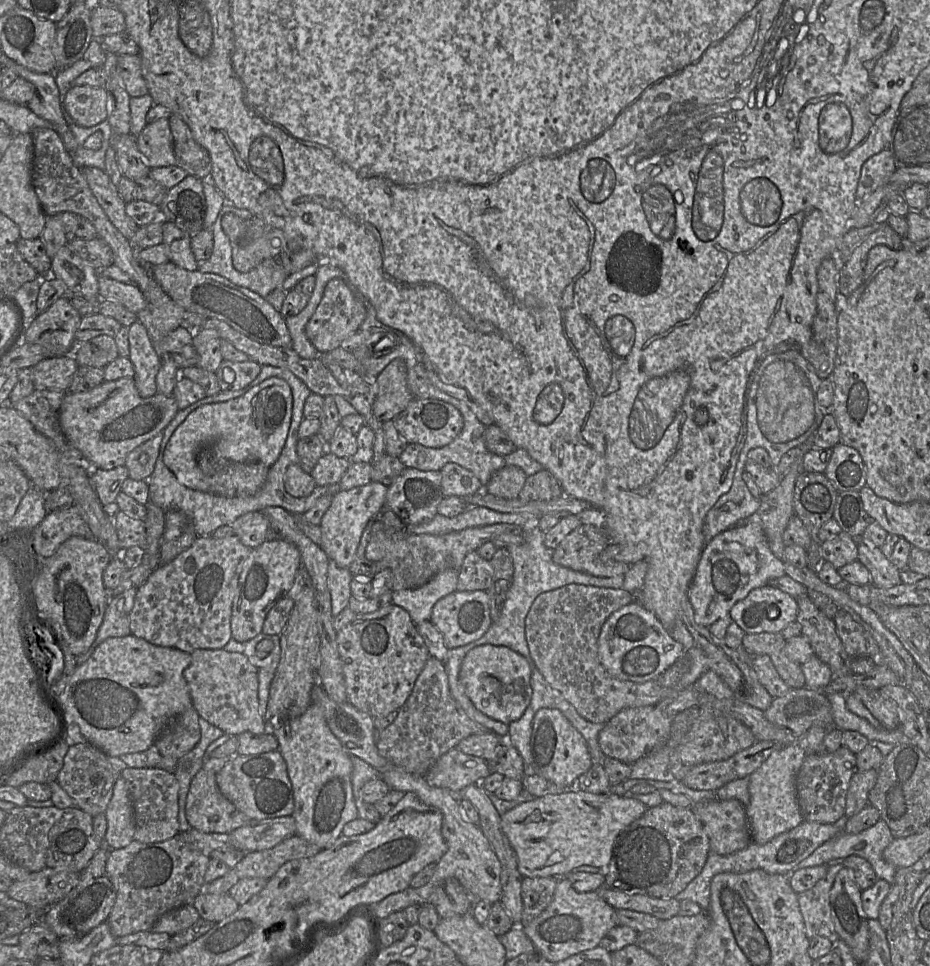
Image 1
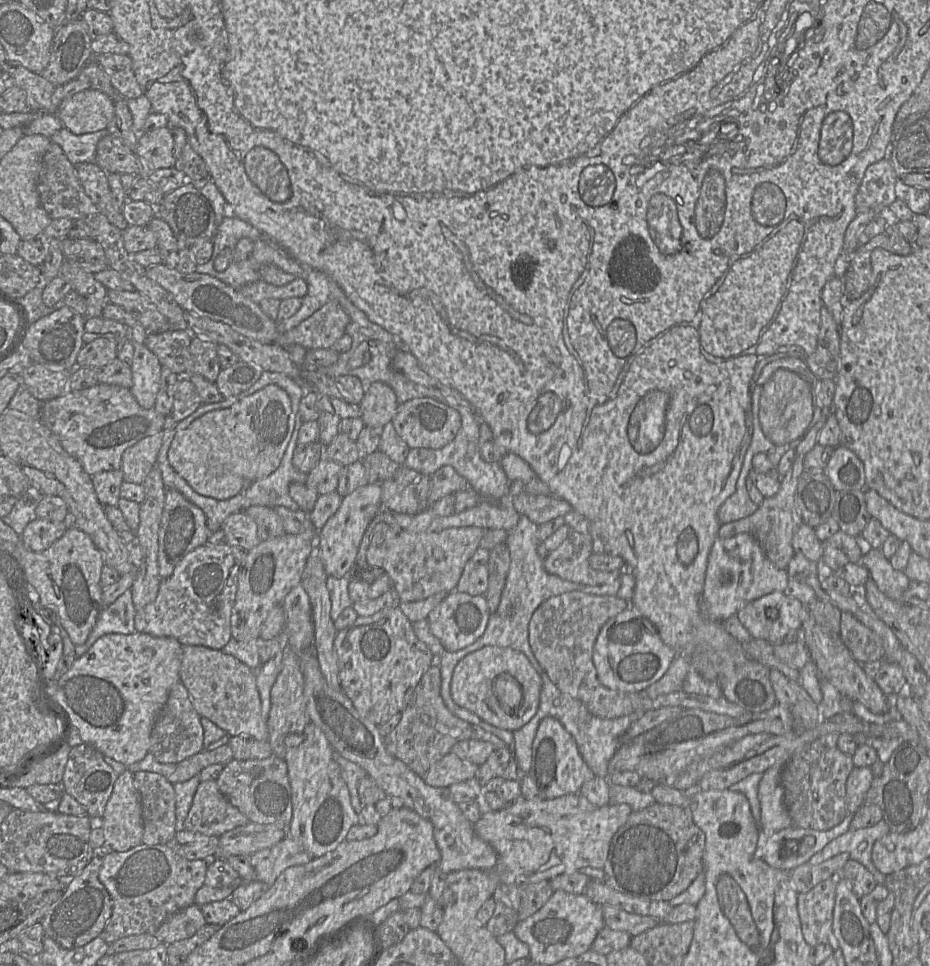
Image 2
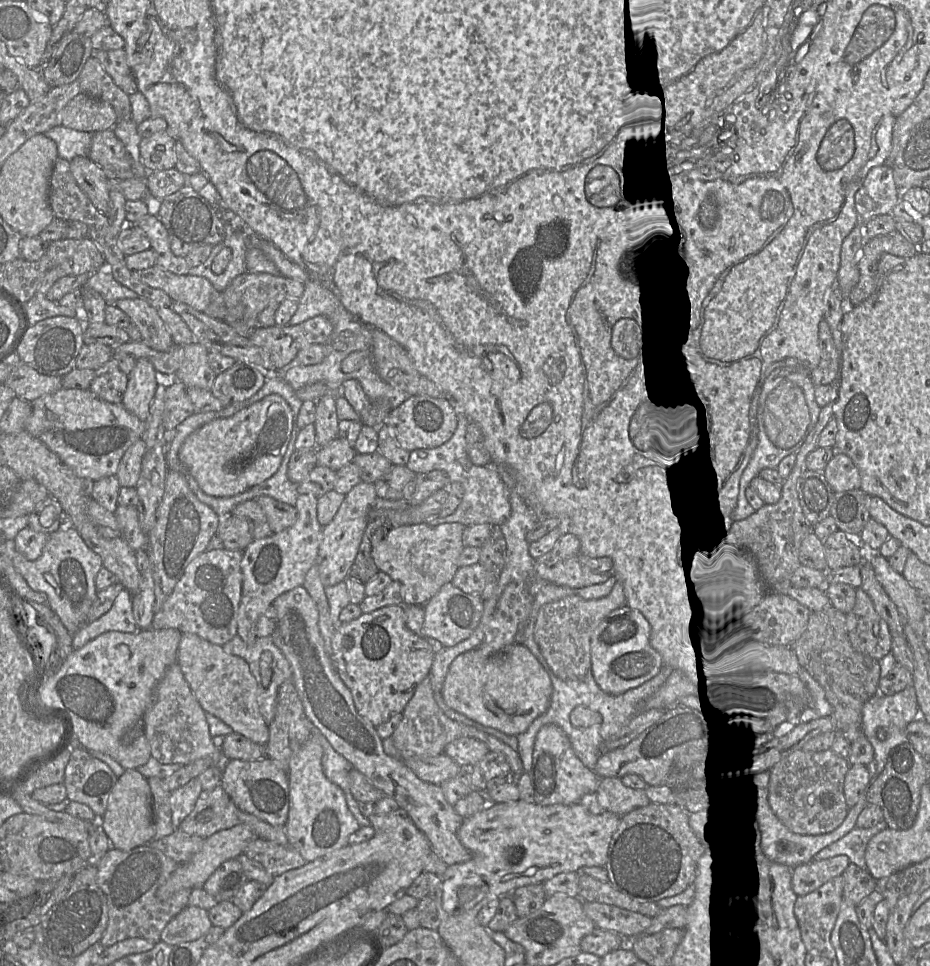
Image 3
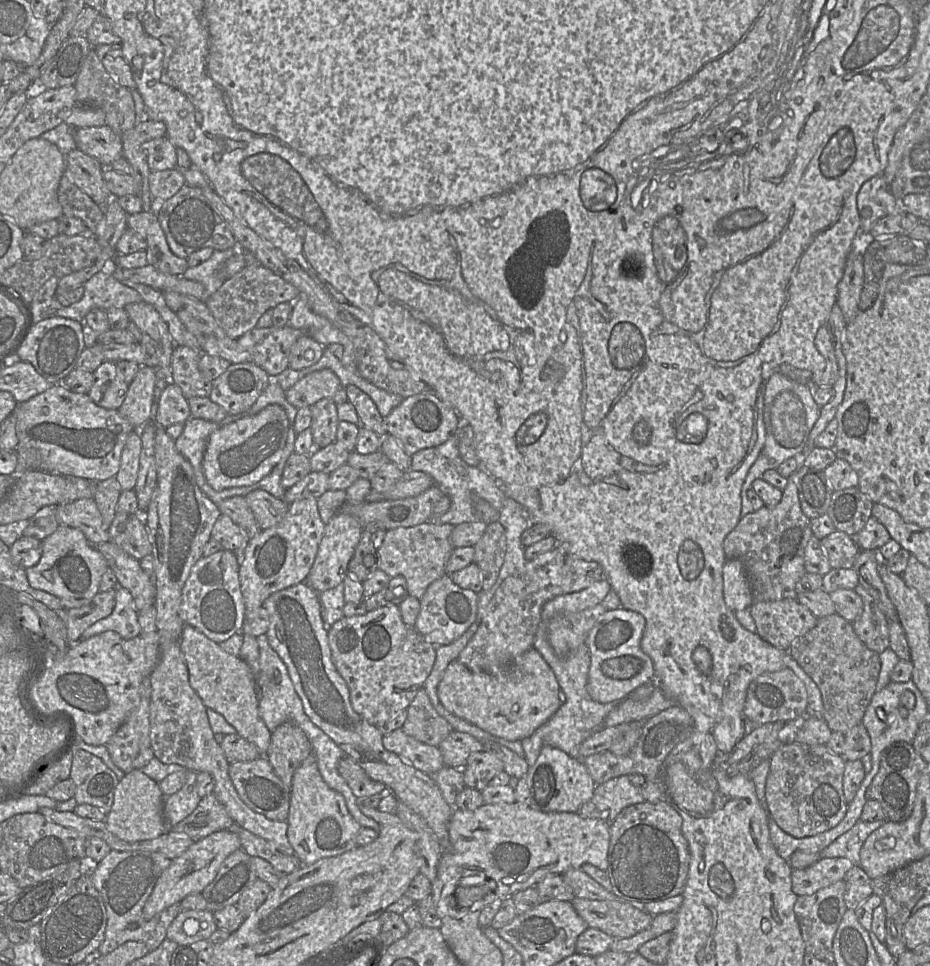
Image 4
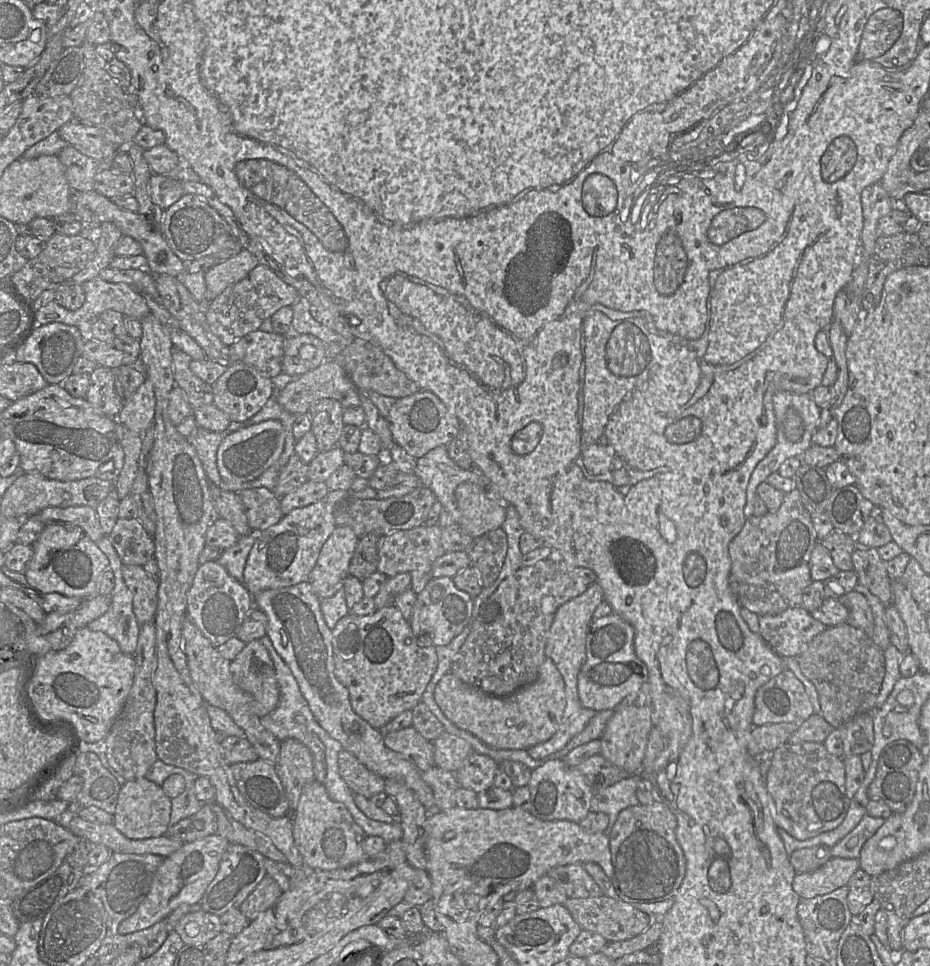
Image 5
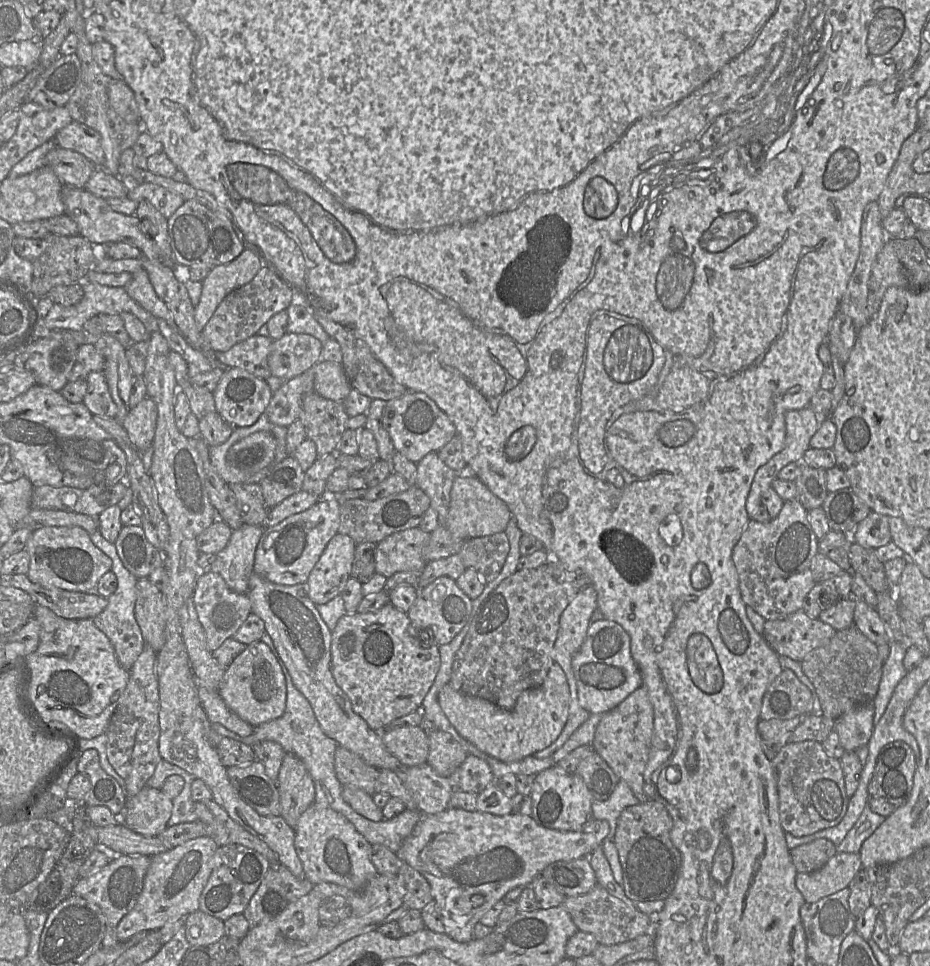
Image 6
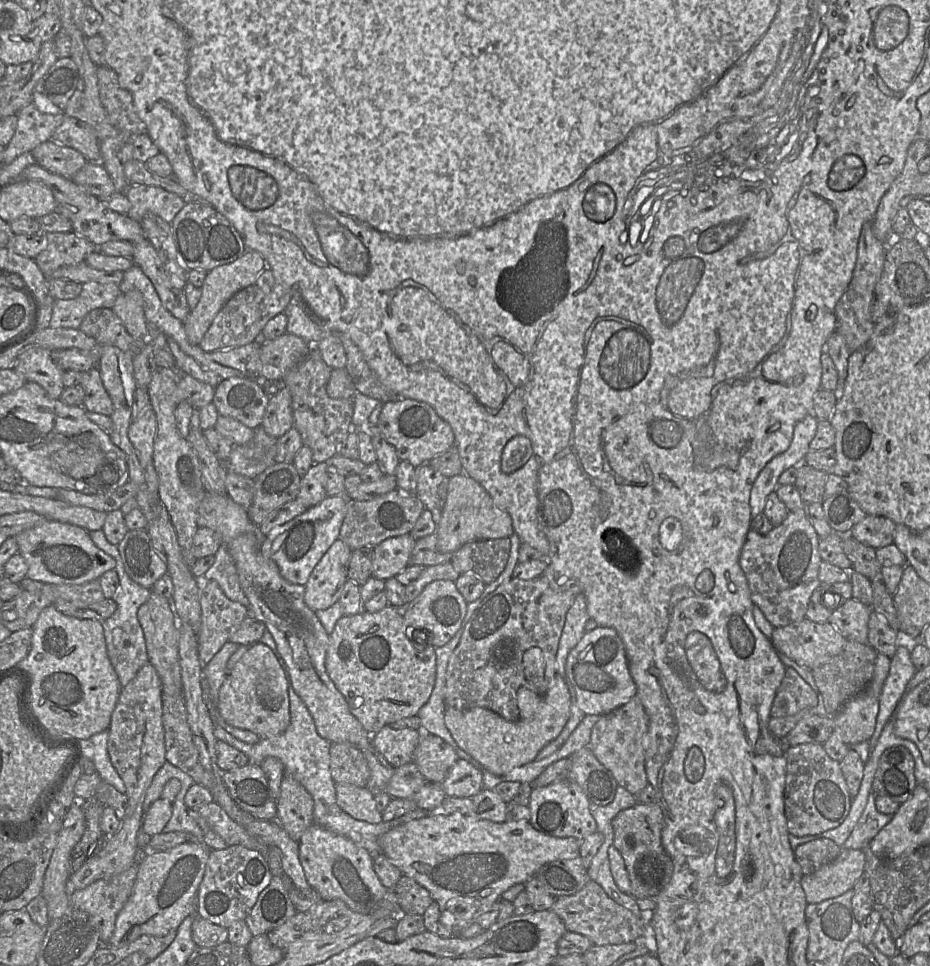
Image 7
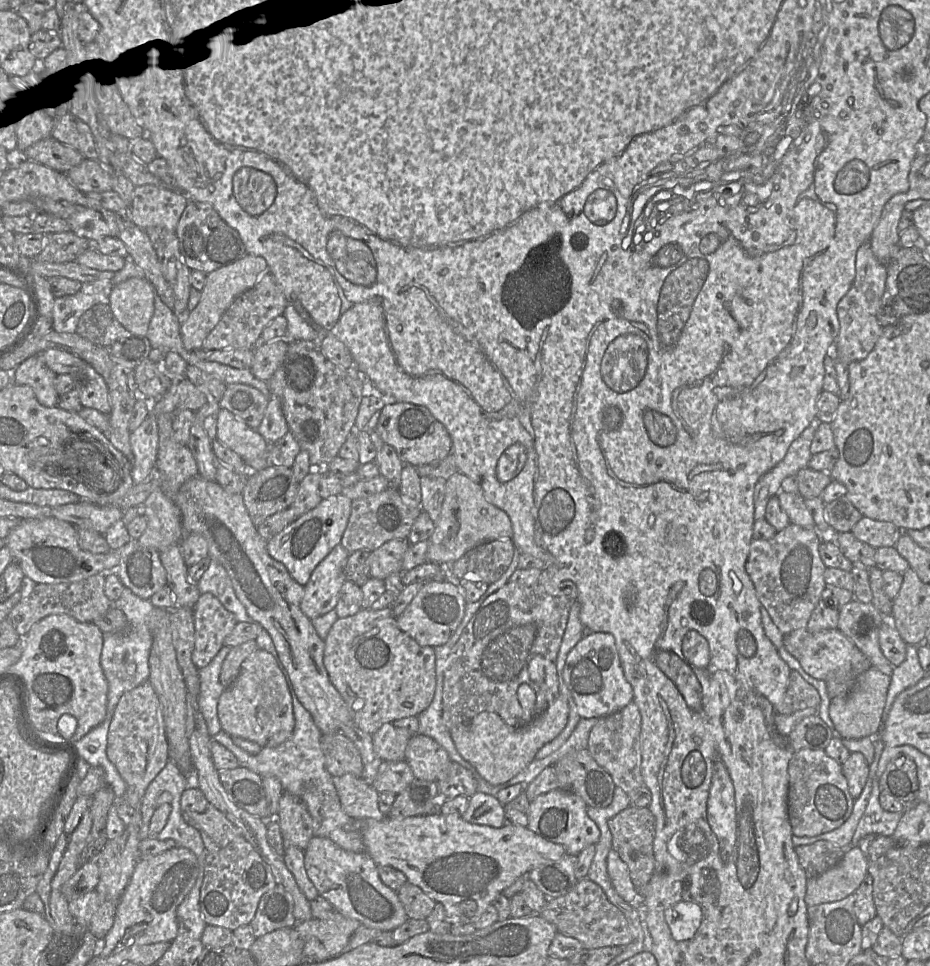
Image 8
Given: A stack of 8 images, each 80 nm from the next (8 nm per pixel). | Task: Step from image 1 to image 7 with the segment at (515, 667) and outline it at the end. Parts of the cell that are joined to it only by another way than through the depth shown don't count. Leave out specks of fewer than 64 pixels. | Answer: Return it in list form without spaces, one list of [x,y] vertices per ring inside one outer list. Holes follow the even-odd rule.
[[[556,673],[553,685],[546,694],[540,695],[521,687],[517,693],[517,701],[520,715],[516,722],[507,721],[499,714],[486,708],[457,710],[447,707],[445,710],[446,726],[458,747],[472,756],[484,769],[497,776],[506,775],[514,768],[534,761],[538,753],[560,735],[570,718],[571,695],[568,683],[566,678],[558,673]]]

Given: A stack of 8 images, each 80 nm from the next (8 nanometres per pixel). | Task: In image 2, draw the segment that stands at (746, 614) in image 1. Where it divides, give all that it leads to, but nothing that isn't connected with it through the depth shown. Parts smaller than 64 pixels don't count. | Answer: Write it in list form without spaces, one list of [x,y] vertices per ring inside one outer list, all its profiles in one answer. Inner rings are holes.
[[[774,591],[748,603],[737,612],[736,616],[752,638],[763,639],[776,645],[782,643],[790,631],[801,627],[804,619],[804,604],[783,592]],[[769,608],[777,609],[778,615],[775,619],[767,617],[766,612]]]

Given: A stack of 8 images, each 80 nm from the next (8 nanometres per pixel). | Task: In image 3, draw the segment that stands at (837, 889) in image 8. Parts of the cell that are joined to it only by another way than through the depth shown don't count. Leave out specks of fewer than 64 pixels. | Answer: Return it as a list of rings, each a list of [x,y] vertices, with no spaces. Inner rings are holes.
[[[838,855],[798,865],[792,868],[792,889],[798,896],[807,895],[829,880],[841,876],[850,863],[847,856]]]

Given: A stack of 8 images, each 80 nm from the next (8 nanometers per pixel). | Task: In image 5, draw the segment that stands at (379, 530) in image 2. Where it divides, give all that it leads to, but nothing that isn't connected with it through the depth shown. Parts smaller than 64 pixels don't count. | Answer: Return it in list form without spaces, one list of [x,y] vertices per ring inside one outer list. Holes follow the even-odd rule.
[[[422,525],[410,530],[396,531],[380,540],[379,563],[377,571],[393,578],[398,574],[408,574],[411,577],[411,589],[419,595],[432,579],[433,564],[445,554],[441,544],[442,528],[438,525]]]

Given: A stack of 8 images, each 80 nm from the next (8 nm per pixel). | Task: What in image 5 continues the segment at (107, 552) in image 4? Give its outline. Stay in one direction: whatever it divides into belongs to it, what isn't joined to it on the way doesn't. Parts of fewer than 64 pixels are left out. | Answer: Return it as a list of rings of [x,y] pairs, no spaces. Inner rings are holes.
[[[142,566],[122,567],[125,584],[133,594],[133,611],[140,626],[155,619],[158,605],[158,581],[151,577]]]

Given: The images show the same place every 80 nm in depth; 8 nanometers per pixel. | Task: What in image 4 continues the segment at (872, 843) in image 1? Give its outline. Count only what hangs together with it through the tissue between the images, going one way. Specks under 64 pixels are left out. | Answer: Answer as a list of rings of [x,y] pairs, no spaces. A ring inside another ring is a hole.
[[[859,820],[850,830],[839,836],[819,854],[821,858],[847,858],[854,866],[860,866],[860,850],[868,836],[886,821],[865,822]]]

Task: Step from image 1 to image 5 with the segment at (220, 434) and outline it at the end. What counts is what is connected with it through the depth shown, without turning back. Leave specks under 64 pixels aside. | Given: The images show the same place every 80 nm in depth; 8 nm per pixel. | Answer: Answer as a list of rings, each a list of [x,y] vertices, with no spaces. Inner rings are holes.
[[[269,419],[240,428],[227,435],[217,450],[217,468],[222,478],[230,481],[253,481],[280,457],[285,432],[280,421]]]

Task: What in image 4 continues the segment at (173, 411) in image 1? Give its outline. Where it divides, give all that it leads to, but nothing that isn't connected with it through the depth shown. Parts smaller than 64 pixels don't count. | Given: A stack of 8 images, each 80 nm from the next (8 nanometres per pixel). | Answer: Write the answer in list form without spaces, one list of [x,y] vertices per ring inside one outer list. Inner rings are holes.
[[[52,384],[46,391],[25,402],[17,403],[12,414],[16,420],[18,446],[29,446],[39,454],[40,466],[36,470],[71,475],[93,482],[116,476],[128,435],[135,430],[126,419],[119,415],[118,410],[100,407],[91,400],[88,394],[71,392],[61,384]]]

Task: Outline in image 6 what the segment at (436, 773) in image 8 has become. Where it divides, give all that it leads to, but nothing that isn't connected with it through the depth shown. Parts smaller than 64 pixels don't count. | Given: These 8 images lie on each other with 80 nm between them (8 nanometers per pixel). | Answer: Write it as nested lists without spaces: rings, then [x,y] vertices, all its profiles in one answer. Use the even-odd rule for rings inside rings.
[[[433,730],[428,739],[427,765],[442,777],[449,777],[468,757],[468,752],[447,732]]]

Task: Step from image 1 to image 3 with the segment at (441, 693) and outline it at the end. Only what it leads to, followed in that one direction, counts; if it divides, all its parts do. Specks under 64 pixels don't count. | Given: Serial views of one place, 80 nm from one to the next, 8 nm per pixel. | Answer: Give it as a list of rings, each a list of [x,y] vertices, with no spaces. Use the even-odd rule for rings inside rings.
[[[430,674],[417,686],[402,715],[402,721],[391,736],[394,746],[402,755],[436,757],[444,753],[445,747],[452,741],[470,737],[486,743],[490,751],[502,753],[509,763],[513,775],[520,776],[524,772],[521,757],[512,747],[486,732],[459,723],[444,714],[434,699]]]

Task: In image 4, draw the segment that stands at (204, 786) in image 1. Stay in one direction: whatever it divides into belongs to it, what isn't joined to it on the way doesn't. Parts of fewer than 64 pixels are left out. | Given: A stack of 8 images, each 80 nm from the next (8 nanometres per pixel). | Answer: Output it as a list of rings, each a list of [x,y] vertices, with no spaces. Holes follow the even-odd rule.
[[[214,793],[204,796],[196,809],[172,827],[172,831],[197,841],[214,832],[228,830],[234,824]]]

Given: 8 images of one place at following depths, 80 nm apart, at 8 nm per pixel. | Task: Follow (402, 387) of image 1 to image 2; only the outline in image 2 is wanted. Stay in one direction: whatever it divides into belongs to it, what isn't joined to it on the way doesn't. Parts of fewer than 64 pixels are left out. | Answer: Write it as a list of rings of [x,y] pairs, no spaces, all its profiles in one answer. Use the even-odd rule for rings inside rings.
[[[376,381],[366,390],[359,404],[360,417],[365,426],[382,428],[392,420],[398,405],[394,390]]]

